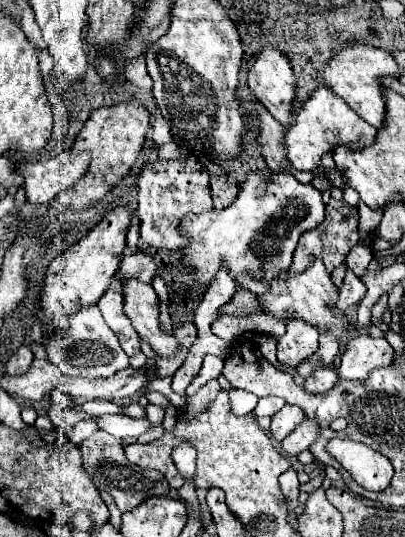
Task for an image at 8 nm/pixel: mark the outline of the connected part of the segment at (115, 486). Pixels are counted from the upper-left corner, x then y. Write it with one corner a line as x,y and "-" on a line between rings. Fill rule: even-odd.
101,429
95,431
87,441
83,441
79,449
83,453
85,467
91,473
95,487
111,493
111,497
115,499
117,507
123,513
135,509
139,503
143,503
149,497
157,497
157,495
167,495
169,493
169,483
167,483
167,479
159,471
131,465
127,461
127,457
125,457
121,439
115,439
115,437
111,437
109,433
105,433

